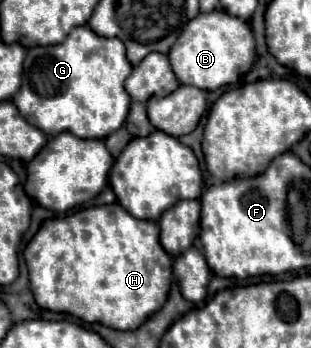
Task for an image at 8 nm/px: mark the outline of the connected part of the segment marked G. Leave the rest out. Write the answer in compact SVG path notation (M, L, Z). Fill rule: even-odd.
M88 25L74 27L66 41L48 47L32 47L24 59L22 87L18 91L18 111L32 123L40 127L46 135L54 137L68 131L82 139L104 139L122 127L130 109L130 95L124 89L124 79L130 75L132 65L126 59L126 49L120 39L108 39L96 35Z

